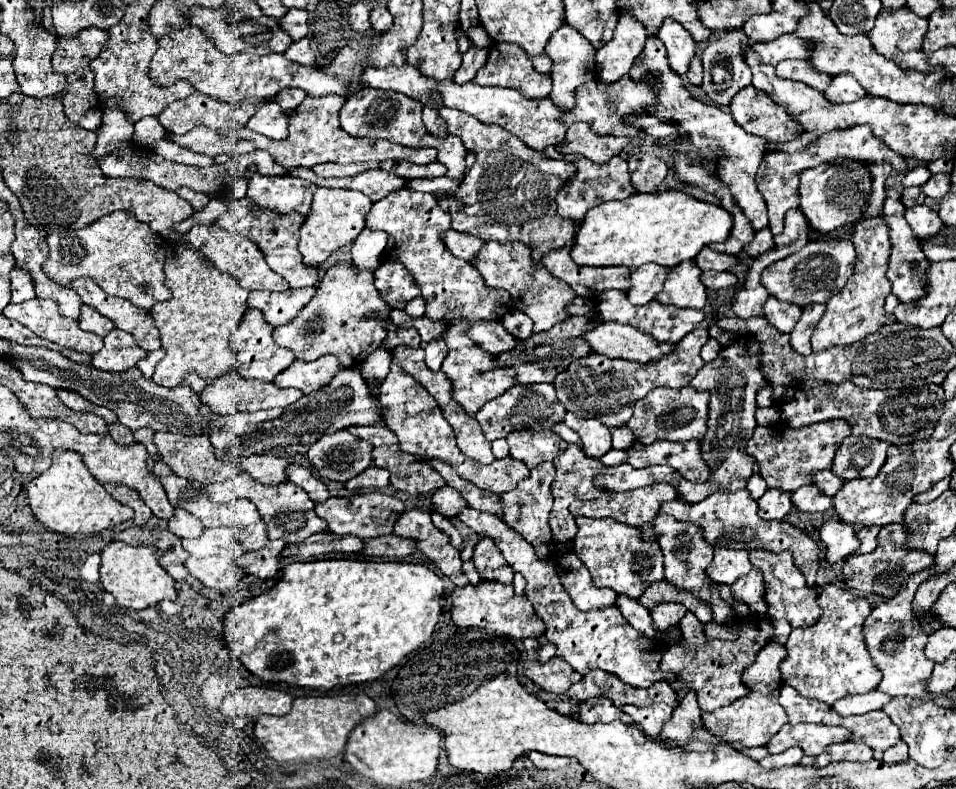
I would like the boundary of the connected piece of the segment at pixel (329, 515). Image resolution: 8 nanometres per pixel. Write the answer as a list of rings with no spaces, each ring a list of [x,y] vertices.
[[[382,492],[352,496],[352,498],[328,498],[322,504],[316,504],[316,514],[328,522],[328,530],[338,536],[358,536],[358,538],[374,538],[394,532],[394,524],[404,512],[404,504],[398,498],[386,496]]]

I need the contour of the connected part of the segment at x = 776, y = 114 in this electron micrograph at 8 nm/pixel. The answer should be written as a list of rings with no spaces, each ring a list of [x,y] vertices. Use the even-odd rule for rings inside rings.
[[[754,86],[740,90],[734,96],[730,110],[736,124],[748,134],[756,134],[772,142],[788,142],[802,134],[802,126],[790,118],[782,106],[776,106],[762,90],[756,90]]]

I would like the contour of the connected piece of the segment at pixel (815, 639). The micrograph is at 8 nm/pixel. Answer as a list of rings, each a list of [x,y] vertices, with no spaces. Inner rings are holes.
[[[834,584],[822,588],[818,602],[824,610],[820,622],[808,628],[794,628],[790,634],[786,644],[788,658],[780,664],[784,684],[796,688],[802,696],[822,700],[828,706],[848,694],[866,694],[876,690],[882,680],[882,672],[874,664],[862,632],[862,624],[872,612],[870,604],[864,598],[854,598],[850,592],[844,592]]]

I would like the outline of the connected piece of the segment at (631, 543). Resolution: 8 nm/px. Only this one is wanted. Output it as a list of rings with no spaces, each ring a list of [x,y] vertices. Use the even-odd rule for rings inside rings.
[[[578,518],[576,524],[578,534],[572,542],[572,548],[576,548],[576,556],[590,570],[596,586],[612,588],[616,594],[628,594],[630,598],[638,600],[652,582],[664,578],[662,552],[658,542],[640,542],[636,538],[636,528],[624,526],[612,518]]]

